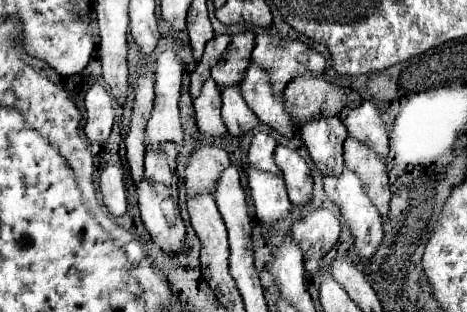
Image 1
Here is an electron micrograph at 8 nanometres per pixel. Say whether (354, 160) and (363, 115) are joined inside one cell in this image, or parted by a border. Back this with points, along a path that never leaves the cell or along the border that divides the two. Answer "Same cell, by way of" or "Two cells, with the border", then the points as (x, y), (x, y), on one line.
Two cells, with the border (348, 135), (370, 146), (380, 157), (384, 157)

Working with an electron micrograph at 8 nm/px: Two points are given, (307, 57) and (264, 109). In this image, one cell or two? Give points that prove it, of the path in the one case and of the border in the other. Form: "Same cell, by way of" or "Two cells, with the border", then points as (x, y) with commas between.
Two cells, with the border (252, 61), (255, 61), (259, 66), (269, 71), (275, 94), (277, 96), (284, 95)

